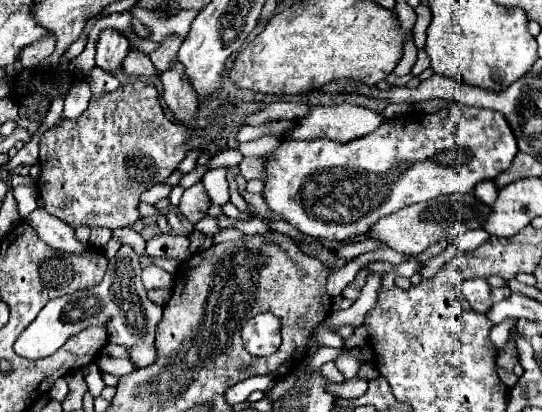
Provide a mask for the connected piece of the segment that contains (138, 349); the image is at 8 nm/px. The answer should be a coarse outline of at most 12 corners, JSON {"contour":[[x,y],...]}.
{"contour":[[120,246],[96,288],[54,298],[16,340],[30,360],[104,324],[130,360],[154,364],[162,308]]}

